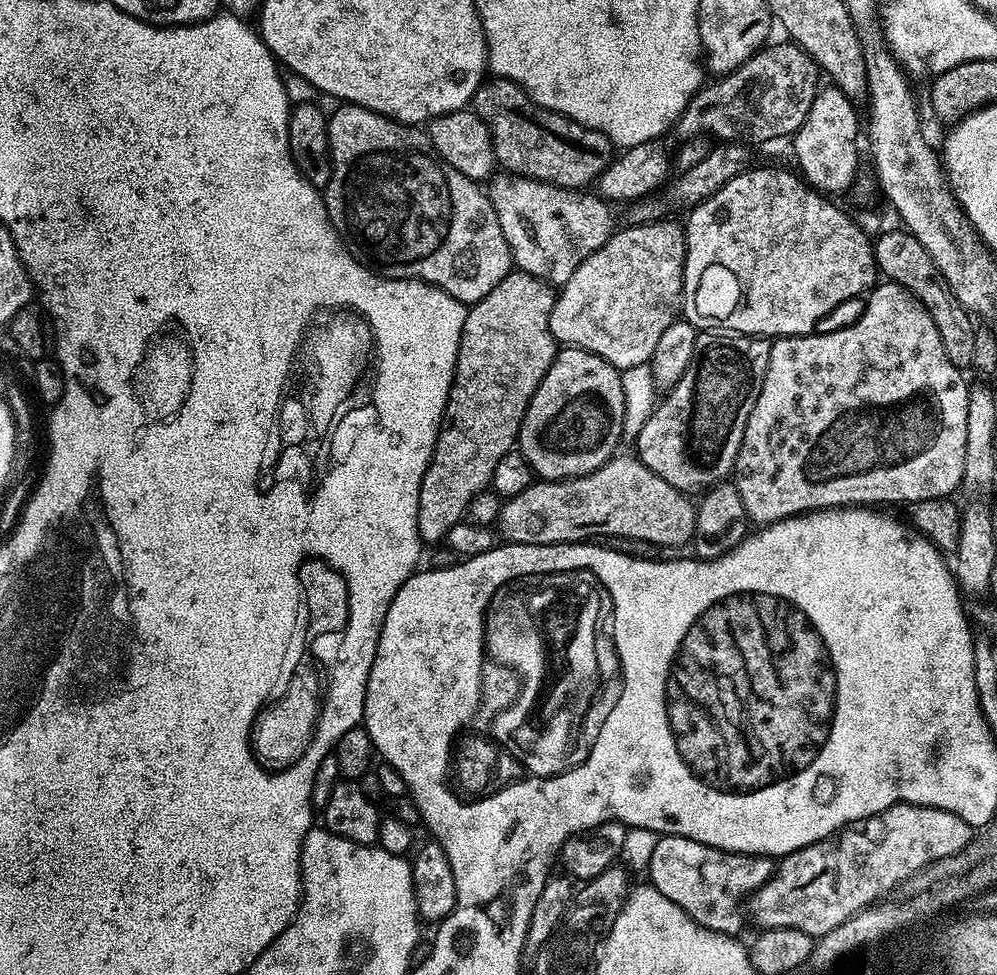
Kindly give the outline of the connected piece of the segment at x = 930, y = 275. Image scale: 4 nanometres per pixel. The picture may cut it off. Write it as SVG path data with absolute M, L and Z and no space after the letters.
M907 230L888 231L881 231L872 245L877 273L885 281L907 288L919 300L920 305L930 314L930 318L934 318L934 326L938 326L938 334L942 338L942 350L946 350L946 358L950 358L950 362L954 362L956 368L971 369L974 342L978 331L977 325L972 325L973 317L945 287L938 266L934 266L934 258L926 254L926 246L922 246L922 242L918 242L918 238L914 238Z

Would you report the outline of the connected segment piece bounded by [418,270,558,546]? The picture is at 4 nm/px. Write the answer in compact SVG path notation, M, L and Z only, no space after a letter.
M513 270L490 290L490 294L486 294L486 298L467 309L456 355L456 373L448 391L440 433L418 494L418 534L425 545L439 545L450 529L465 519L474 494L491 485L498 458L513 451L526 406L534 390L538 390L546 370L550 370L558 351L556 339L548 329L553 299L554 292L549 285L535 280L530 274Z

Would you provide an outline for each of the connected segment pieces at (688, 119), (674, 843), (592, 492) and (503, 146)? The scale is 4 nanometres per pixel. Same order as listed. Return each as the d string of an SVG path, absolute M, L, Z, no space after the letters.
M783 42L765 47L750 57L741 68L721 76L715 82L705 83L699 92L694 93L692 101L686 106L684 113L676 119L674 132L680 135L681 141L693 139L696 136L715 138L720 142L743 142L745 145L756 146L767 140L780 140L783 136L795 134L810 113L811 103L818 91L816 72L818 65L807 52L791 42Z
M660 836L658 846L654 846L654 858L650 858L650 866L646 873L653 888L658 889L674 906L678 906L695 924L720 932L723 936L735 937L736 932L744 928L744 912L740 903L747 901L752 893L759 890L769 880L774 871L774 864L769 857L754 856L746 852L723 852L721 848L712 848L702 842L694 842L685 836Z
M613 455L602 467L573 480L540 480L534 482L522 494L514 494L503 501L498 521L499 531L516 546L521 544L574 544L598 536L642 538L642 542L654 542L660 547L687 544L694 534L696 504L685 493L679 492L666 478L658 478L635 455Z
M485 79L480 89L473 94L471 107L480 115L482 122L486 122L494 142L496 163L505 173L525 176L559 188L584 190L600 179L602 170L606 170L608 163L614 159L614 146L602 133L590 130L554 110L538 106L513 80Z

